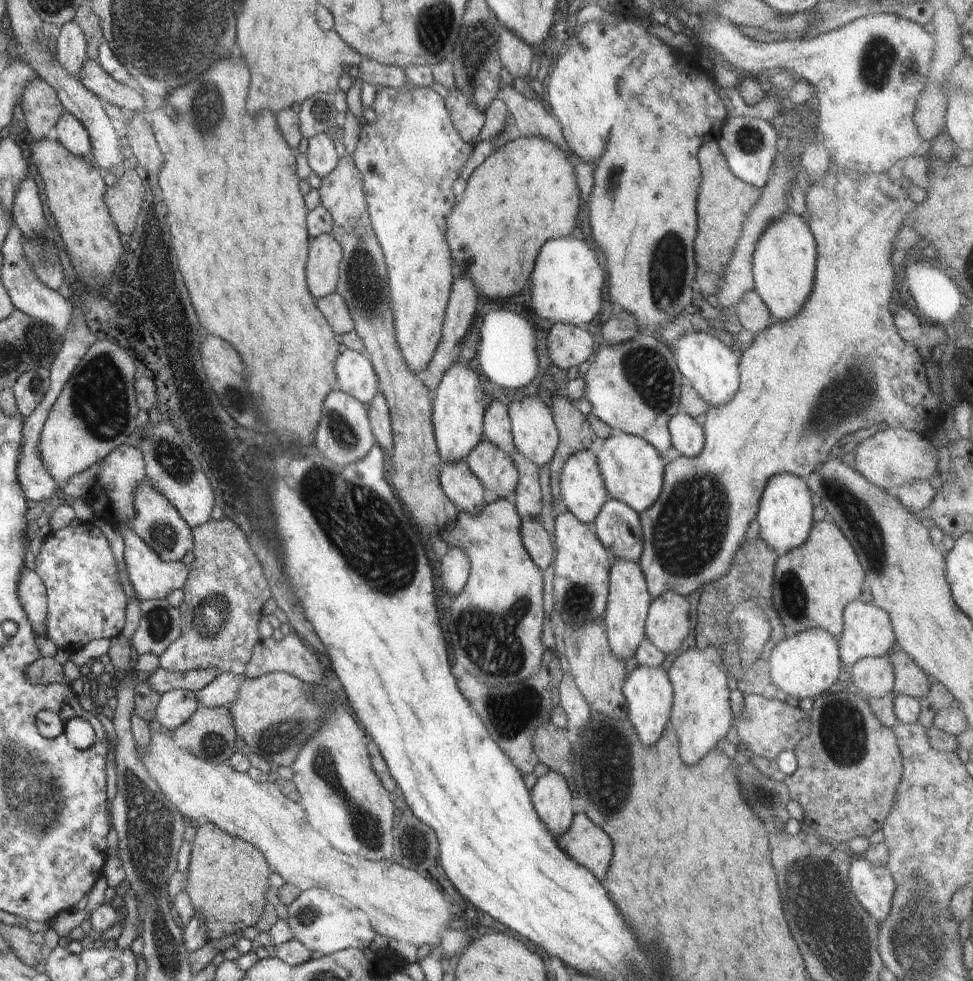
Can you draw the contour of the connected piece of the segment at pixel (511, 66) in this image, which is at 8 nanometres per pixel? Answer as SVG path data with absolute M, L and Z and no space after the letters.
M505 27L498 42L498 55L502 67L506 68L514 79L528 78L532 68L532 58L536 49L525 44Z

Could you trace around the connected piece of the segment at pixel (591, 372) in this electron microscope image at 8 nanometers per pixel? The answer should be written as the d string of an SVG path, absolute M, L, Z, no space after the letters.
M640 332L634 340L624 342L617 346L602 344L599 352L588 363L584 373L586 380L586 398L592 403L592 413L610 429L635 435L646 440L664 458L672 447L668 422L677 413L681 412L679 404L681 384L684 382L678 371L675 356L658 342L654 336L647 336Z

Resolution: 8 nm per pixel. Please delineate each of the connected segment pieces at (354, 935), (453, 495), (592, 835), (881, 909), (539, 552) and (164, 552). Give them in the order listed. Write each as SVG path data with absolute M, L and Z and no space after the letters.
M312 888L300 892L298 897L288 905L286 922L293 938L310 953L320 952L323 955L330 955L348 948L362 950L367 948L376 935L368 920L368 916L362 910L352 906L341 895L334 896L328 890Z
M466 459L456 463L446 463L439 477L444 495L457 507L458 511L476 515L485 506L482 484L472 475Z
M577 810L571 828L558 836L556 842L564 855L602 883L612 858L612 842L596 824Z
M864 856L854 857L849 869L849 882L855 898L879 926L890 913L895 883L886 867L870 863Z
M521 520L519 527L522 545L532 563L541 571L545 571L550 562L554 561L555 554L550 544L550 538L542 523Z
M147 480L137 489L135 507L137 512L131 527L158 554L160 561L182 561L187 552L193 550L195 541L191 527L182 519L177 509L168 503L168 500L165 500Z

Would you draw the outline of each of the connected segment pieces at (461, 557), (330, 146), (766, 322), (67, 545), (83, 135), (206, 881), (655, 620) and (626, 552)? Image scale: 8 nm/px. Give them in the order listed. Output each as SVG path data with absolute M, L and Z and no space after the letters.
M451 546L440 562L442 563L440 578L444 591L450 596L458 596L464 590L469 578L471 567L467 555L463 549Z
M319 133L310 138L305 155L312 171L321 178L332 172L339 160L335 143L328 133Z
M755 290L749 291L736 306L740 324L756 339L766 328L777 324Z
M92 522L66 526L42 539L34 570L47 590L45 636L69 654L81 650L90 640L115 639L124 627L126 596L118 582L110 546Z
M67 111L60 116L52 135L73 156L81 157L84 160L91 158L92 142L88 130L77 117Z
M210 822L197 823L185 890L192 901L195 916L205 921L211 939L219 940L238 934L240 930L254 927L258 923L266 904L264 894L271 885L269 875L268 864L264 856L256 852L256 848L250 848L250 844L244 844L239 839L232 840L228 834L222 833Z
M675 591L651 600L645 638L665 656L679 649L690 634L689 607L688 600Z
M608 498L605 504L602 504L592 527L597 540L610 556L610 563L618 560L624 560L628 563L638 563L642 555L642 534L643 529L639 522L639 514L632 511L632 508L626 507L623 503L615 499Z

